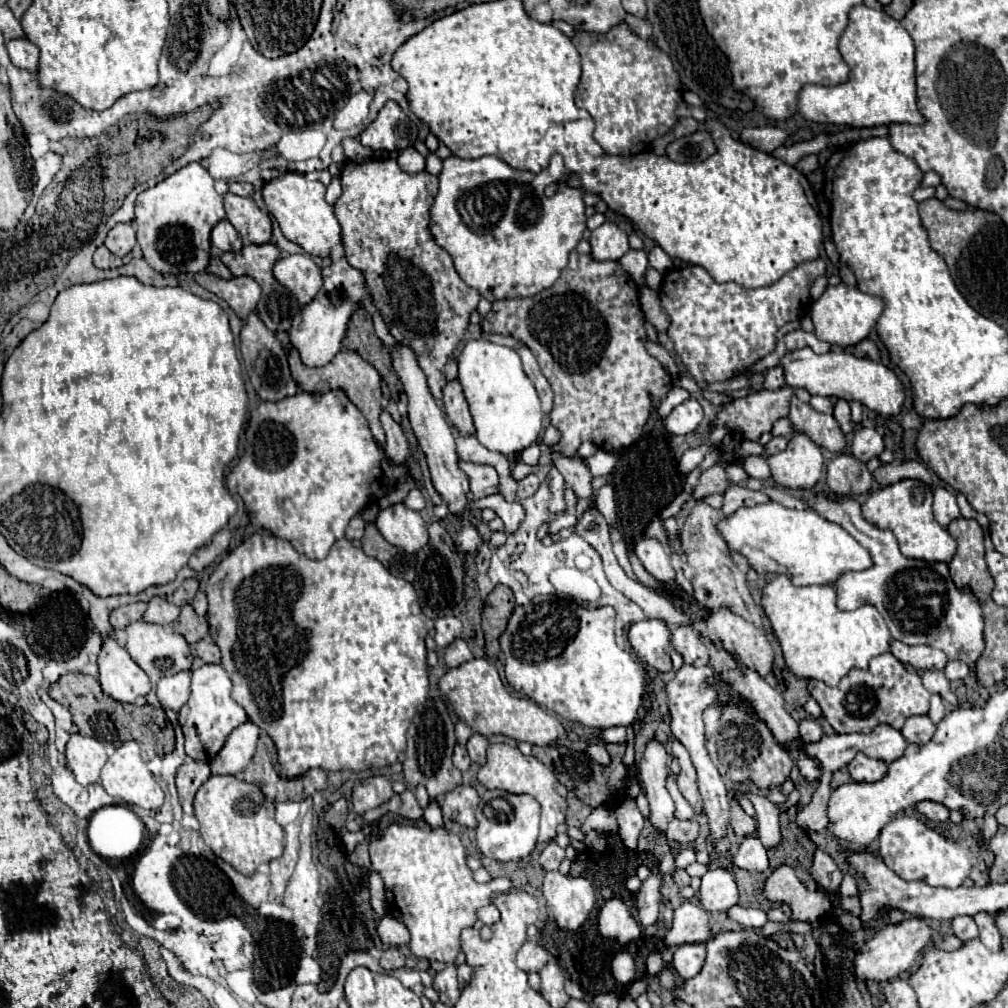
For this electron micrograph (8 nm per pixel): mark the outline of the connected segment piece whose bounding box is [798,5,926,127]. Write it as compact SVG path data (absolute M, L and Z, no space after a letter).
M866 5L854 7L850 11L850 23L840 37L840 53L850 65L850 79L836 87L802 87L798 109L808 121L848 127L878 127L890 123L922 125L926 121L916 107L914 43L900 21Z

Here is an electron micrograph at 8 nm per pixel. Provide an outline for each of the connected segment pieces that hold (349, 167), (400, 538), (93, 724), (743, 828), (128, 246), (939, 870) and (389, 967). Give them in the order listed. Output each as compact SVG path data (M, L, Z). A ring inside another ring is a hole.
M370 159L364 163L346 161L340 179L342 195L334 203L334 215L342 227L346 259L352 267L366 273L366 283L374 297L374 307L384 315L394 339L414 345L418 363L428 377L430 391L436 399L440 399L446 385L444 365L452 357L454 347L464 337L470 313L478 307L480 293L460 279L454 269L452 257L432 237L430 207L438 193L438 177L430 175L428 171L416 175L404 173L394 159Z
M402 503L384 509L378 515L376 525L388 543L404 549L406 553L418 553L428 543L424 519Z
M66 673L66 675L62 675L56 683L52 683L52 685L48 687L48 695L50 695L52 699L56 699L58 703L62 703L62 705L66 705L66 707L70 709L72 721L78 725L78 729L80 729L82 735L94 737L94 739L98 739L98 741L102 741L102 743L114 743L114 745L122 745L122 741L134 739L140 746L141 757L143 760L150 760L155 756L162 756L166 753L170 753L174 749L174 729L172 729L172 723L166 719L163 709L156 709L149 704L140 707L134 704L124 703L124 705L130 705L130 711L126 713L126 709L122 707L122 703L114 701L114 699L110 699L108 695L105 695L102 689L100 689L98 679L94 679L94 677L90 677L90 675L84 675L84 673ZM154 735L158 735L162 741L172 741L172 749L170 749L170 751L164 751L164 753L146 753L146 751L144 751L144 745L146 745L148 739L154 737Z
M730 799L730 811L732 811L730 825L732 825L732 829L734 829L736 835L746 837L746 835L752 835L752 833L756 831L756 819L748 817L748 815L742 811L742 807L740 807L740 803L738 803L736 799Z
M118 223L108 231L104 245L118 257L124 257L136 245L136 229L132 223Z
M898 815L886 823L878 837L878 851L884 863L906 881L924 881L932 887L960 887L972 869L972 853L962 841L946 839L932 831L916 815Z
M388 947L388 949L384 949L384 953L382 953L382 957L380 957L380 965L382 965L382 969L386 969L386 971L394 971L394 969L404 967L404 961L406 961L406 957L404 957L404 953L402 953L398 947Z

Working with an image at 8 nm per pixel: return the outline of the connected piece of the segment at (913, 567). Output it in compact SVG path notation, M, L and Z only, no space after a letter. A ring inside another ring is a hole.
M816 495L808 503L818 515L842 525L852 537L856 537L860 545L866 545L874 561L874 565L862 573L844 573L838 577L834 583L838 607L856 609L866 603L874 605L884 617L894 639L906 645L926 643L930 647L942 649L948 659L964 661L970 669L974 669L984 651L984 617L972 589L956 587L950 579L946 563L928 563L904 557L898 549L896 537L890 531L876 529L862 517L860 503L856 499Z

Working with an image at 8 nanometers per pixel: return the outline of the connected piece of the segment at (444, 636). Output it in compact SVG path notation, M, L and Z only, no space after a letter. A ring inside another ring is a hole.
M446 615L446 617L438 617L436 619L436 635L434 641L438 645L438 649L444 649L446 645L450 645L450 641L454 641L454 637L458 637L462 631L462 621L454 615Z

